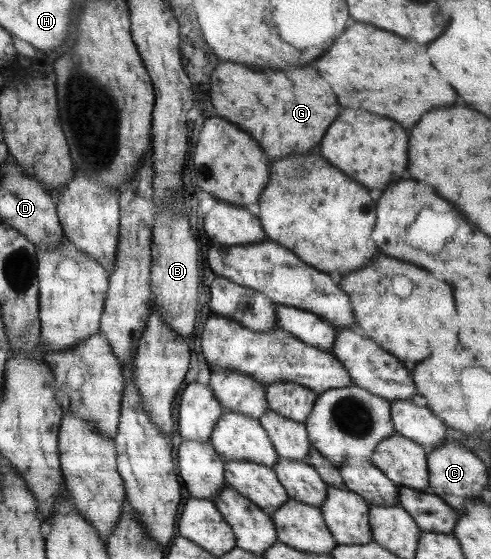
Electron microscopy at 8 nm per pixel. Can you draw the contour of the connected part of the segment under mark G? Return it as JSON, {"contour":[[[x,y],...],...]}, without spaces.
{"contour":[[[219,61],[212,71],[208,91],[216,115],[232,121],[254,137],[268,157],[308,153],[320,143],[326,127],[338,115],[338,105],[328,83],[322,81],[312,67],[288,67],[286,71],[268,69],[268,75],[264,75],[258,69],[248,71],[232,62]]]}

